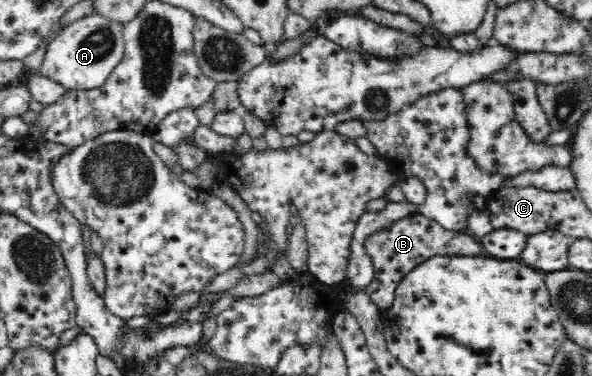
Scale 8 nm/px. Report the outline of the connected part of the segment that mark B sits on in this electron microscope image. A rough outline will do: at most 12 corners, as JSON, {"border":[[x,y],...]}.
{"border":[[416,212],[373,232],[365,288],[381,312],[432,256],[485,256],[479,239]]}

